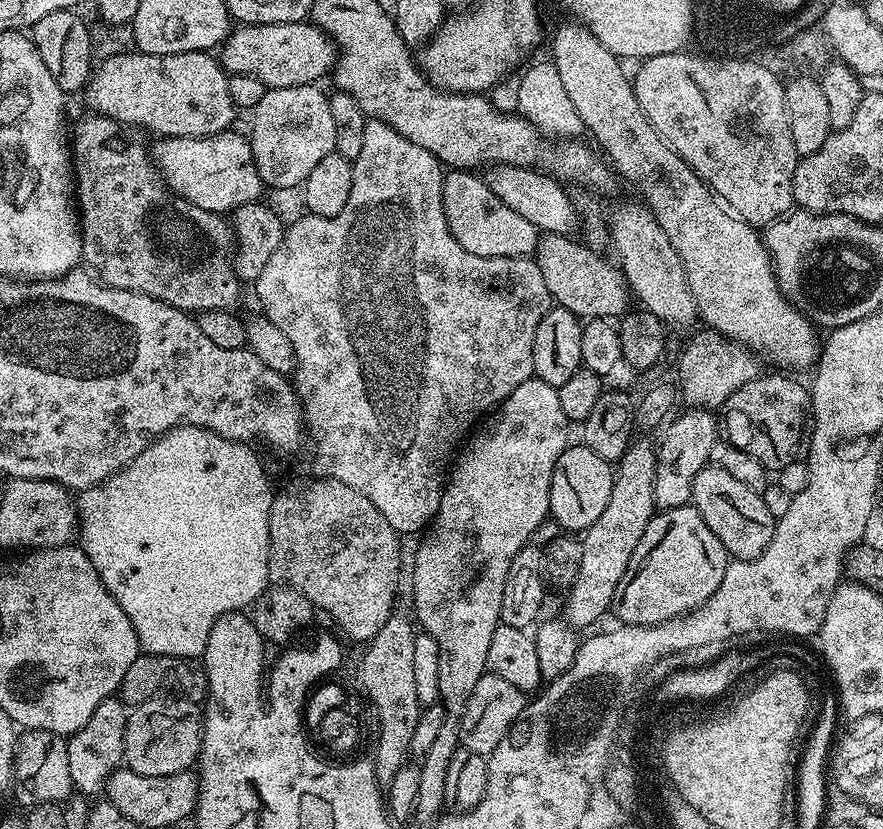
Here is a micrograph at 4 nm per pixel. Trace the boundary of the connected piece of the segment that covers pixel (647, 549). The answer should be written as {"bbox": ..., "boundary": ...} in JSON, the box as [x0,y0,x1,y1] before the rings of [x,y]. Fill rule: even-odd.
{"bbox":[611,506,730,626],"boundary":[[[691,506],[657,511],[653,515],[650,526],[646,526],[646,534],[642,534],[642,542],[634,550],[630,558],[630,566],[626,566],[626,574],[622,574],[622,582],[618,582],[618,590],[612,599],[611,615],[616,615],[621,625],[654,626],[675,616],[685,616],[700,608],[722,586],[722,574],[726,574],[726,566],[730,563],[728,551],[714,538],[714,530],[702,522],[702,514]]]}

